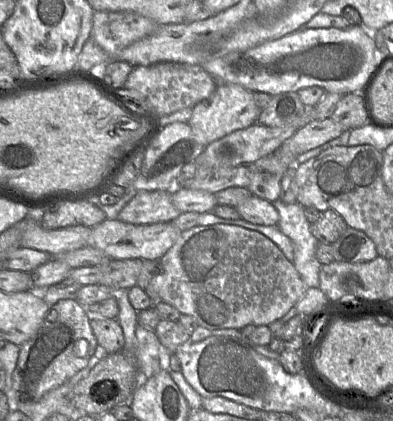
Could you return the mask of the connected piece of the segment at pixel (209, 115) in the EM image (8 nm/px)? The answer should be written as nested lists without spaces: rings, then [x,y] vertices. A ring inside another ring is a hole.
[[[218,83],[215,91],[193,107],[189,125],[202,145],[218,140],[236,130],[245,129],[257,122],[261,109],[256,105],[253,92],[238,84]]]

